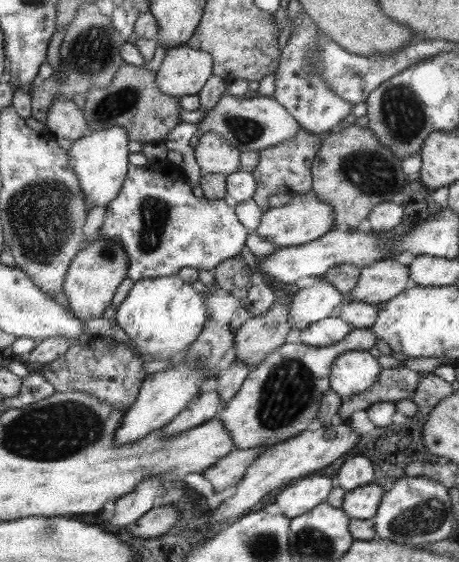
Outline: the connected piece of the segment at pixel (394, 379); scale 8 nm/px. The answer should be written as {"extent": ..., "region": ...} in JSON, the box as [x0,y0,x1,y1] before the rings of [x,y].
{"extent":[338,367,419,422],"region":[[[395,367],[383,370],[378,375],[378,379],[363,393],[355,394],[351,400],[344,399],[339,415],[338,422],[347,422],[347,419],[356,410],[365,410],[368,406],[375,404],[376,401],[390,402],[399,398],[409,398],[410,393],[415,390],[419,382],[419,374],[412,372],[404,367]]]}

